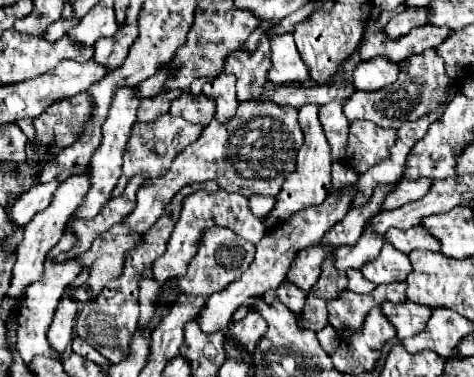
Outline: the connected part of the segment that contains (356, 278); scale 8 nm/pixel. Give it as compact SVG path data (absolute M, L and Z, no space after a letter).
M349 269L347 271L347 277L349 277L349 291L355 291L355 293L371 293L375 289L375 285L371 285L371 281L367 281L363 277L361 271L357 269Z

